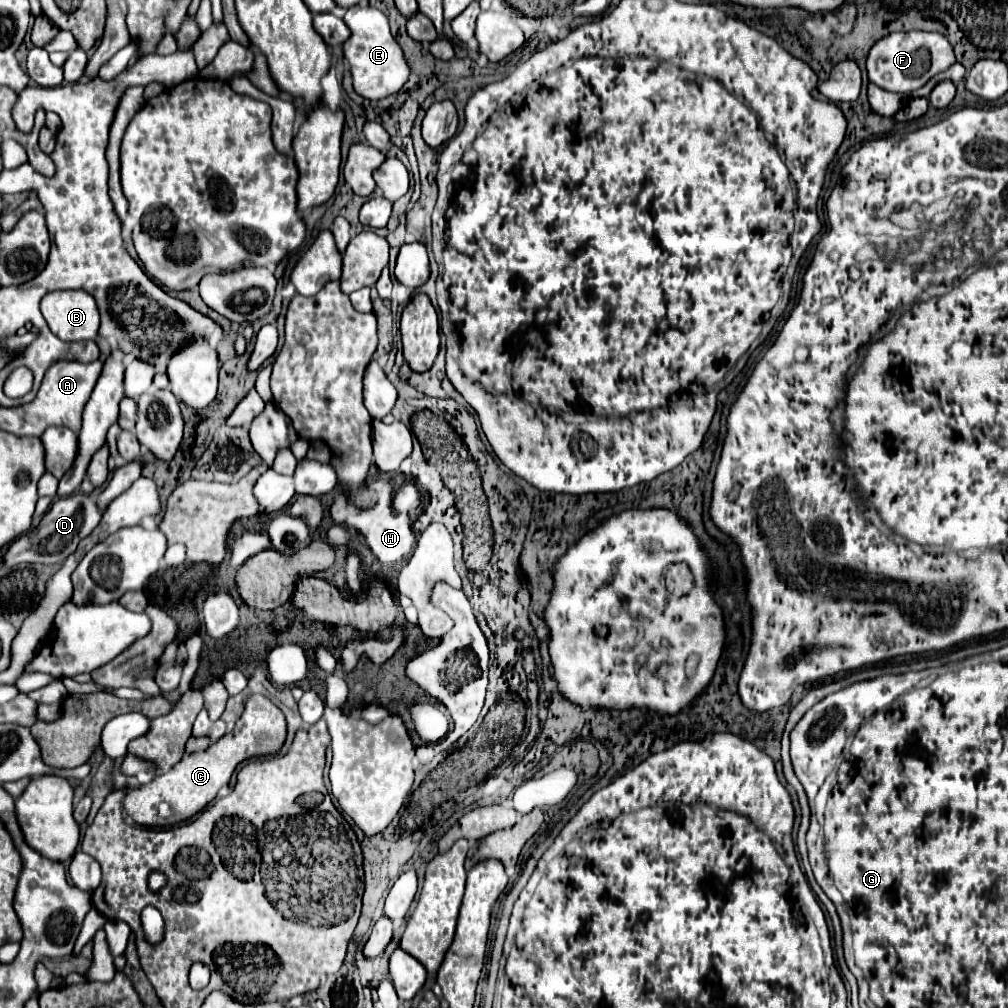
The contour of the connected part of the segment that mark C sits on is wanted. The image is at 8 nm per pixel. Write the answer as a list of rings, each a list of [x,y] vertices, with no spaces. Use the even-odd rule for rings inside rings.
[[[251,695],[245,705],[243,715],[239,717],[239,721],[231,733],[227,733],[219,741],[211,743],[205,751],[195,751],[191,755],[183,755],[183,759],[177,765],[173,765],[165,773],[159,773],[147,785],[127,791],[127,795],[123,799],[125,813],[137,825],[143,825],[143,827],[161,827],[161,825],[175,825],[175,823],[187,821],[193,815],[197,815],[207,803],[211,803],[215,799],[217,791],[229,783],[235,767],[241,761],[255,757],[255,755],[275,753],[283,745],[285,735],[287,735],[287,723],[285,723],[281,709],[263,695]],[[163,801],[167,801],[173,809],[173,815],[167,819],[157,815],[157,807]]]

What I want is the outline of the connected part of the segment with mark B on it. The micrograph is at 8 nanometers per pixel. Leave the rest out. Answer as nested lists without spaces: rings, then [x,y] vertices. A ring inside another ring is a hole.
[[[53,291],[47,293],[41,301],[41,313],[51,333],[55,333],[61,341],[95,341],[101,343],[99,337],[99,309],[95,303],[95,297],[87,291]]]

